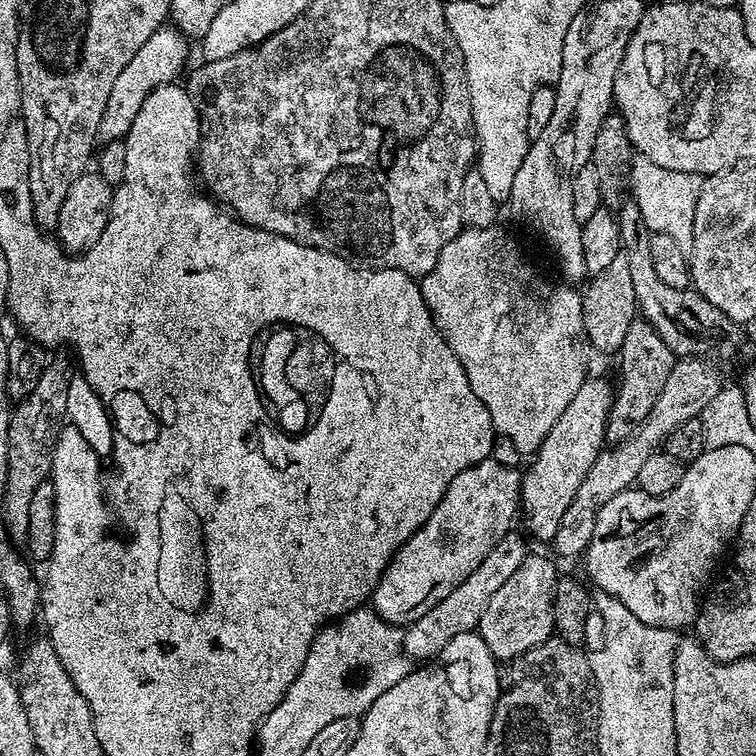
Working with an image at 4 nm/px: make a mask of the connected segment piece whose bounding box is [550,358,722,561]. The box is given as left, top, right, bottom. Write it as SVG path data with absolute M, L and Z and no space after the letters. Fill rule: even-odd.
M680 358L677 359L674 370L670 370L670 378L666 378L666 386L662 386L662 394L658 394L658 402L654 404L654 410L637 426L635 432L626 440L609 447L594 458L594 466L582 478L582 486L578 486L578 494L574 494L574 502L562 514L562 522L558 522L558 530L550 541L550 548L561 561L583 557L584 552L590 546L590 538L594 538L594 522L598 522L598 510L614 498L614 494L622 494L627 488L633 487L638 478L638 470L650 458L652 452L657 451L663 445L672 431L682 422L695 420L701 410L718 394L722 387L720 372L707 359L704 358Z

